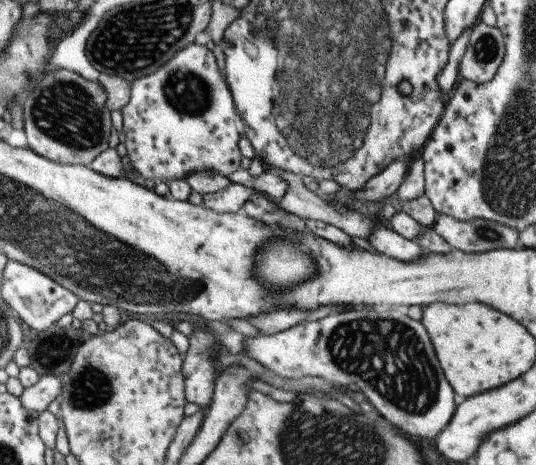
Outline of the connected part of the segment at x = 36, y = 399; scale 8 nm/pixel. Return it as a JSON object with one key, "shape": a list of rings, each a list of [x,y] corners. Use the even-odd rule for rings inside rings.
{"shape":[[[44,375],[38,377],[30,388],[23,388],[18,400],[20,400],[22,408],[26,408],[30,413],[41,413],[46,411],[46,406],[52,400],[58,399],[60,392],[62,392],[61,377]]]}

